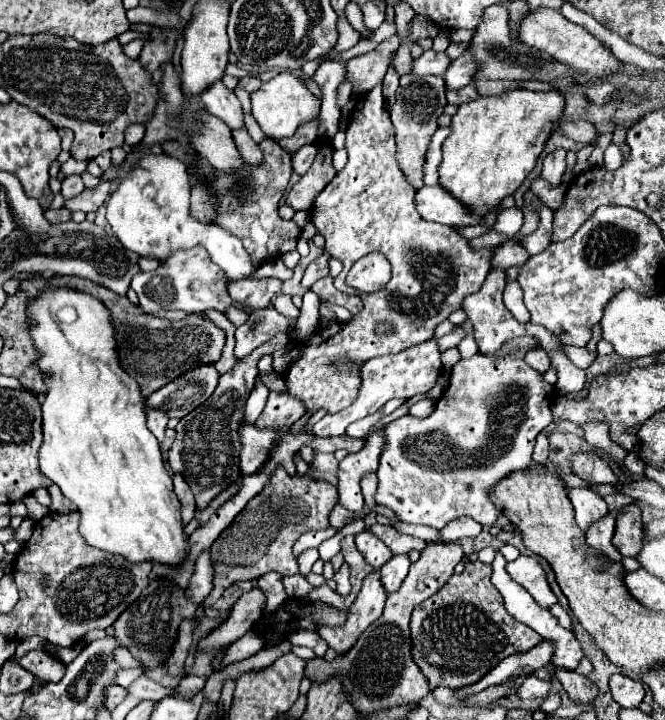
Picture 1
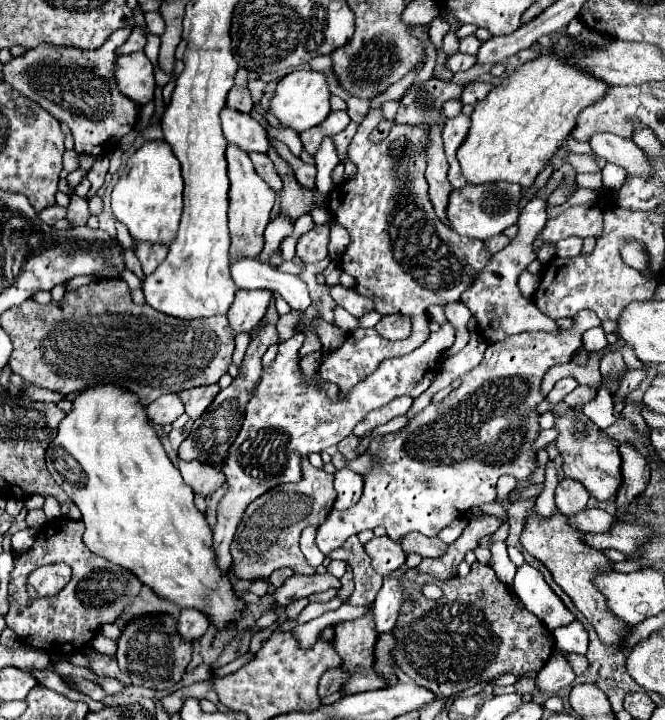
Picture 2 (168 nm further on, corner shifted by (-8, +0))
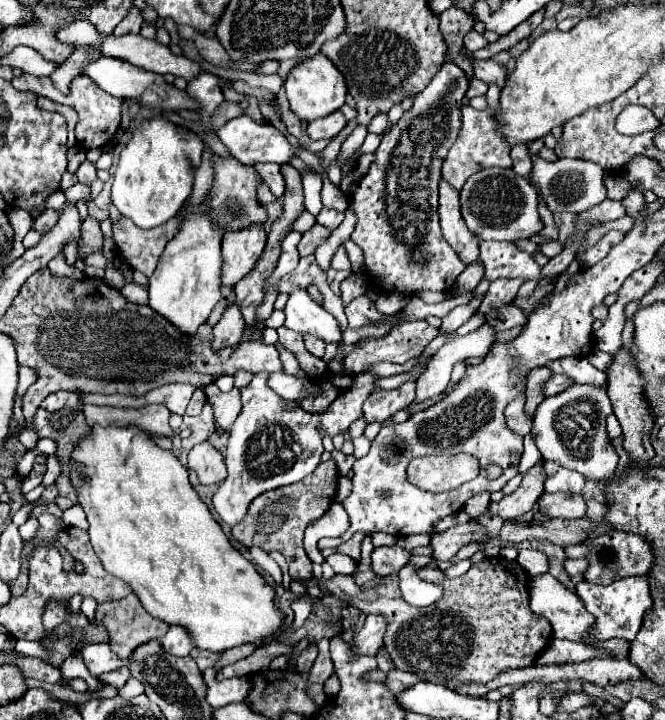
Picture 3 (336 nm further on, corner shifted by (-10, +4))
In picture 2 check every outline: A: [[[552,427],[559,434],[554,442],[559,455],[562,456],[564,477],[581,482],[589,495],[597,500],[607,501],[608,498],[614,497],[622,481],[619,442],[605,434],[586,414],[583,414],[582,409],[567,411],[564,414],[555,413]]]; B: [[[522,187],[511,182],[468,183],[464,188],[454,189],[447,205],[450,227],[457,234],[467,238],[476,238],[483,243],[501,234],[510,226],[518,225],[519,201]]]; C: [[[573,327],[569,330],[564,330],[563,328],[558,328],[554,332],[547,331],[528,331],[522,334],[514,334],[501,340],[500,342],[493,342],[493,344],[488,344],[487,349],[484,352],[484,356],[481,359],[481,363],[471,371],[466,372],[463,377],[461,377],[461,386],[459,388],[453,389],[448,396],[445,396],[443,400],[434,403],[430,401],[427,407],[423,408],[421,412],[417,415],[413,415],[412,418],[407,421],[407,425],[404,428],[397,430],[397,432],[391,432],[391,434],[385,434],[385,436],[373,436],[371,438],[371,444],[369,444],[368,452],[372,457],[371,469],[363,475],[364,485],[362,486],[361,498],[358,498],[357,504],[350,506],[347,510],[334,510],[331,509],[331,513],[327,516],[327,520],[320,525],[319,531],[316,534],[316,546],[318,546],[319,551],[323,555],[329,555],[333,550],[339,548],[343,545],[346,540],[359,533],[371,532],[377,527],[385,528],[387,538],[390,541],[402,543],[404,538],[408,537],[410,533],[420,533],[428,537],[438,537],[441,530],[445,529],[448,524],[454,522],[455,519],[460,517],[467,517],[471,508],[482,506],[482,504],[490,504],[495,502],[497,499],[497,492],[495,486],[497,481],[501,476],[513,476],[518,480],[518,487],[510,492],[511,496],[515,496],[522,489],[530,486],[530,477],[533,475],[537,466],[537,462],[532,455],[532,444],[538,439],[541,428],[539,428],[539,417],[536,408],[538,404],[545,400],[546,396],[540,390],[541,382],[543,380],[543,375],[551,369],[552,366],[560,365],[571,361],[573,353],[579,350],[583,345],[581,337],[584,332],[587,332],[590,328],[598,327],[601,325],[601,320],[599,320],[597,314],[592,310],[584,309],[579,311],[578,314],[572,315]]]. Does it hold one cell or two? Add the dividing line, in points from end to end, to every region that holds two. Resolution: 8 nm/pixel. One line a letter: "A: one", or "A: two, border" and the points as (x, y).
A: one
B: one
C: one

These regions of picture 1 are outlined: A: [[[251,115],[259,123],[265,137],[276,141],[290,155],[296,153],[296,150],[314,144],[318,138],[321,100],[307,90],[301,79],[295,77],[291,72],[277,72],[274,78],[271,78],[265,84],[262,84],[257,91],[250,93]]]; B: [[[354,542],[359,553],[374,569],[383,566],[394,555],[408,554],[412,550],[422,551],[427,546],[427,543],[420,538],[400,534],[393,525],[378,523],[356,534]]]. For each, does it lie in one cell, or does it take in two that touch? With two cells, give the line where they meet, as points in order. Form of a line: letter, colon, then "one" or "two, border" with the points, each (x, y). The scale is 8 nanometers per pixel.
A: two, border (317, 115), (302, 122), (290, 135), (281, 137), (276, 141)
B: two, border (366, 528), (376, 535), (393, 555)

